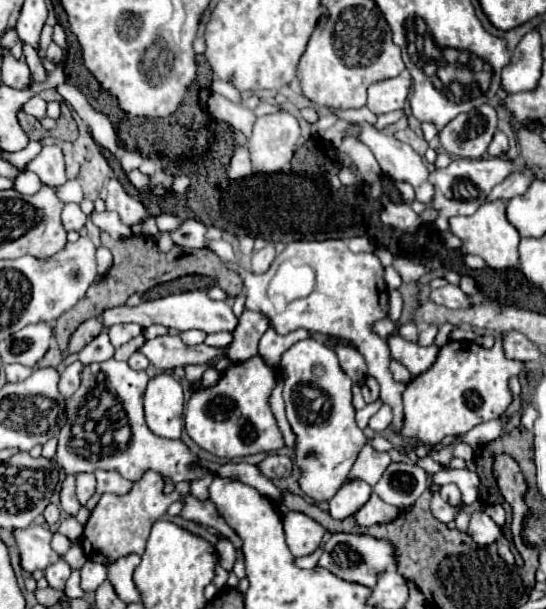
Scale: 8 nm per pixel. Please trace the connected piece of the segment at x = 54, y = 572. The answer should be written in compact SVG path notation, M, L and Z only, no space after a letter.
M60 559L58 563L54 563L46 569L46 581L56 591L64 591L64 585L66 585L68 577L70 577L70 567L64 559Z

